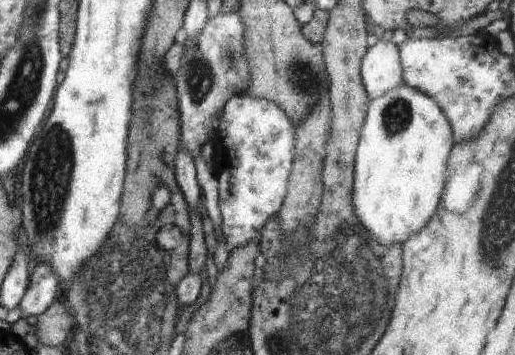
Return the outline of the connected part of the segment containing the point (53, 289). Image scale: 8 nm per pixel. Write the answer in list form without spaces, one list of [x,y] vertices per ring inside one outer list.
[[[34,261],[31,266],[29,286],[19,303],[22,318],[27,320],[31,316],[45,313],[47,307],[57,300],[56,294],[59,286],[53,269],[45,265],[43,261]]]

